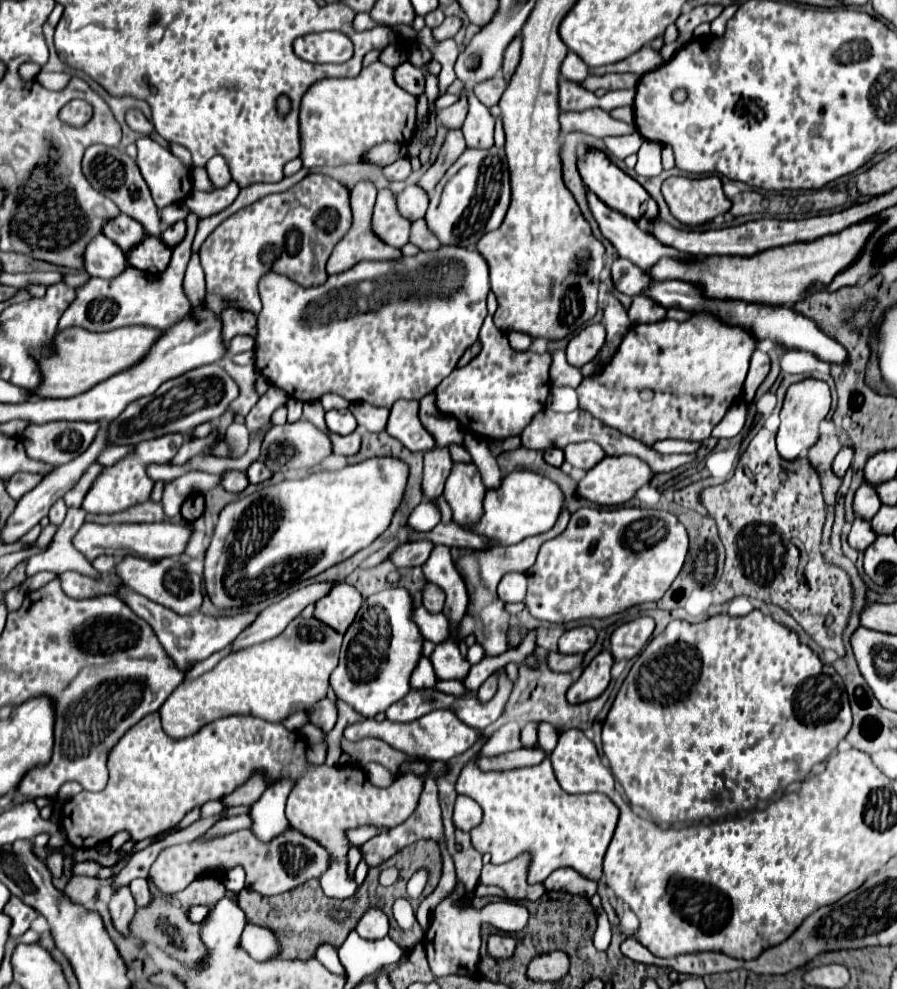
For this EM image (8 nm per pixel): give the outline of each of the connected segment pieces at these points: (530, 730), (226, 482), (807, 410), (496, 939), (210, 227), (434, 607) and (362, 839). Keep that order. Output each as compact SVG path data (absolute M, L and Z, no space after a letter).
M528 723L528 725L522 729L522 743L524 743L526 747L532 747L536 741L538 741L536 723Z
M224 471L224 473L222 473L220 487L224 487L226 491L230 491L230 493L240 493L240 491L246 489L246 485L248 485L246 473L242 473L242 471Z
M804 379L804 381L790 385L784 405L780 409L780 429L776 435L776 449L782 455L782 459L788 459L788 461L798 459L812 445L816 445L816 439L820 437L818 427L828 415L828 411L830 411L830 389L824 381Z
M492 935L488 941L488 953L494 959L508 959L514 953L516 939L510 935Z
M224 209L224 213L218 213L218 215L214 215L214 217L200 219L198 231L196 231L196 237L194 237L194 243L192 243L192 251L198 251L198 247L204 243L204 239L214 231L214 227L216 227L224 217L228 217L228 209Z
M426 583L424 589L422 589L422 605L430 613L442 611L442 607L444 607L444 591L434 583Z
M364 825L364 827L358 827L358 829L352 829L348 831L348 839L352 845L364 845L368 839L380 835L384 829L380 827L374 827L374 825Z

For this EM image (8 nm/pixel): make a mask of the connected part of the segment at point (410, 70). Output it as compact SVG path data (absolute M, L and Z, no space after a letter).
M408 61L394 69L394 79L396 79L396 85L400 85L404 91L408 91L416 97L420 93L424 93L424 73L422 73L422 69L410 65Z

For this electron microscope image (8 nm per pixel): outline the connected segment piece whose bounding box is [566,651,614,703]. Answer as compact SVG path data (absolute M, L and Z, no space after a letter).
M602 651L600 655L596 655L592 663L582 671L580 679L574 681L572 687L568 689L568 695L566 695L568 703L584 703L584 701L592 701L598 695L602 695L602 691L610 683L612 663L614 659L610 651Z

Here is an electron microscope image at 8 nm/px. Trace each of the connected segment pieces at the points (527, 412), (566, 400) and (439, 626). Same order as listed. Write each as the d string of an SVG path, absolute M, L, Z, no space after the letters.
M492 317L484 319L480 329L482 351L466 367L454 369L436 387L436 407L454 415L466 433L474 433L486 439L504 439L520 435L530 419L544 409L550 393L548 367L552 363L550 353L514 351L504 331L496 329Z
M562 387L562 389L554 389L550 393L550 405L556 409L556 411L562 411L562 413L570 413L570 411L576 411L578 409L578 395L572 387Z
M422 605L414 609L412 619L414 619L416 627L420 627L420 633L424 635L424 639L428 639L436 645L452 639L452 635L454 635L454 631L444 631L444 621L440 619L440 615L426 613L426 609Z

